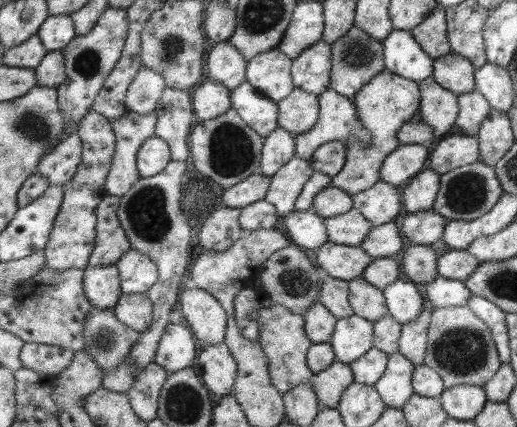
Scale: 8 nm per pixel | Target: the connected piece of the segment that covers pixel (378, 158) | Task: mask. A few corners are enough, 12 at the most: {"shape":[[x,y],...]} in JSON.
{"shape":[[385,69],[354,97],[372,146],[347,143],[332,186],[351,196],[381,179],[398,131],[419,113],[418,82]]}

